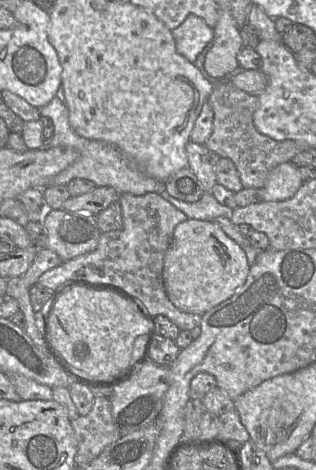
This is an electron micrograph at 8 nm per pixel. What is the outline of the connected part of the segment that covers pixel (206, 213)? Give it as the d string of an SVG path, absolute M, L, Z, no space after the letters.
M166 190L162 191L160 196L182 211L188 219L213 221L217 217L226 217L231 221L233 210L221 205L211 193L204 193L198 201L193 203L186 203L175 199Z

